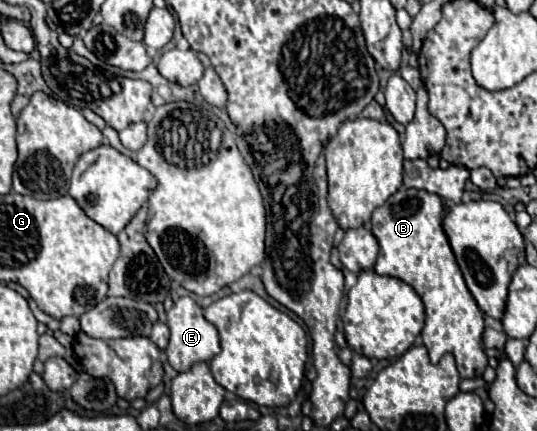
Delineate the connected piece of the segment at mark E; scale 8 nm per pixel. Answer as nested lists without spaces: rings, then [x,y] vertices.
[[[189,296],[179,298],[171,306],[171,310],[167,312],[167,326],[171,330],[171,338],[169,338],[169,346],[167,346],[165,354],[167,354],[169,364],[177,372],[185,372],[193,364],[197,364],[197,362],[209,362],[213,356],[217,356],[217,352],[221,352],[217,328],[211,322],[205,320],[201,306],[193,298],[189,298]]]

